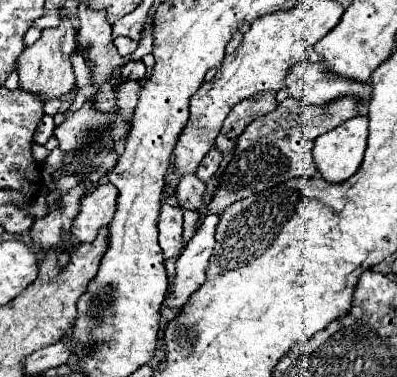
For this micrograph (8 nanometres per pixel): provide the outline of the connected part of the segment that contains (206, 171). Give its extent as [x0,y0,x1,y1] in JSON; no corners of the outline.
[197,148,223,184]

